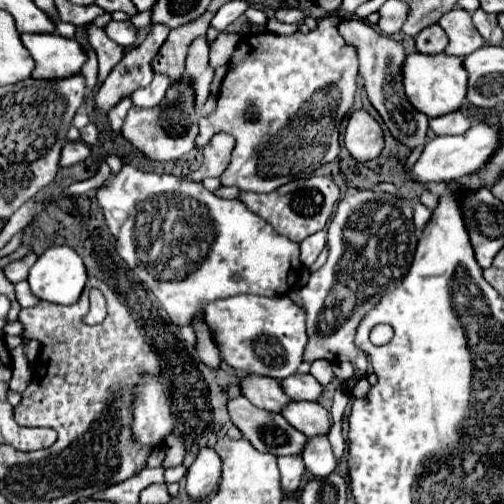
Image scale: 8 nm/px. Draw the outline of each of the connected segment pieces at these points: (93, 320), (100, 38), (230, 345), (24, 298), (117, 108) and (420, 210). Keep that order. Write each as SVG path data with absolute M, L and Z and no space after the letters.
M93 288L93 290L89 292L89 298L91 298L91 308L89 308L89 314L83 318L83 321L87 322L87 324L99 324L99 322L103 322L105 316L107 316L105 298L103 298L103 294L101 294L97 288Z
M93 22L85 24L85 28L87 28L85 30L87 42L99 58L99 82L103 82L105 76L113 70L113 66L123 58L123 48L117 46L113 40L109 40L105 32L101 32L101 28L97 28Z
M243 294L243 296L233 296L233 298L223 298L209 302L205 306L205 322L211 330L213 342L219 348L221 360L235 368L243 370L245 374L259 374L259 376L269 376L275 380L283 380L291 374L297 372L299 364L303 362L303 350L305 350L305 312L297 308L289 296L273 296L273 298L263 298L263 296L253 296L253 294Z
M19 282L19 284L15 286L15 292L17 292L17 300L19 300L22 308L35 306L37 302L39 302L37 296L33 296L33 292L31 292L31 288L29 288L27 282Z
M127 96L127 98L121 98L121 100L109 110L111 128L117 128L117 132L121 130L121 124L123 124L123 120L125 120L125 112L127 112L127 108L131 108L131 106L133 106L133 102L131 102L131 98Z
M421 202L415 204L415 210L413 210L413 224L415 224L415 230L421 232L421 228L425 226L425 220L429 220L431 216L431 210L427 206L423 206Z

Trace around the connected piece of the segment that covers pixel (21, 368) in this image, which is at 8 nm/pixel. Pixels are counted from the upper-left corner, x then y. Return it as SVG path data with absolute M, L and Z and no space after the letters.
M23 340L23 344L17 346L15 350L11 350L11 356L13 356L13 378L9 382L9 389L15 390L19 394L31 382L31 370L29 370L29 360L25 356L25 344L27 344L27 340Z

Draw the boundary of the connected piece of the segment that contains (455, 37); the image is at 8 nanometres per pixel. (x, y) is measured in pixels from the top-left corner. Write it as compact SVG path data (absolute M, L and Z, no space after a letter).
M461 8L449 10L445 16L441 16L439 26L449 36L445 54L467 56L485 44L485 40L481 38L481 34L477 32L477 28L471 22L471 12L467 10L461 10Z

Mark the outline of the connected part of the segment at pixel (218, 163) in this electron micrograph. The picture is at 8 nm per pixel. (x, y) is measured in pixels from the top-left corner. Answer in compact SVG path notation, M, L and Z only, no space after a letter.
M225 134L213 136L213 140L203 148L205 160L203 160L201 168L191 172L191 174L187 174L185 180L203 182L205 178L219 178L227 170L227 166L231 162L233 148L235 148L233 136L225 136Z

